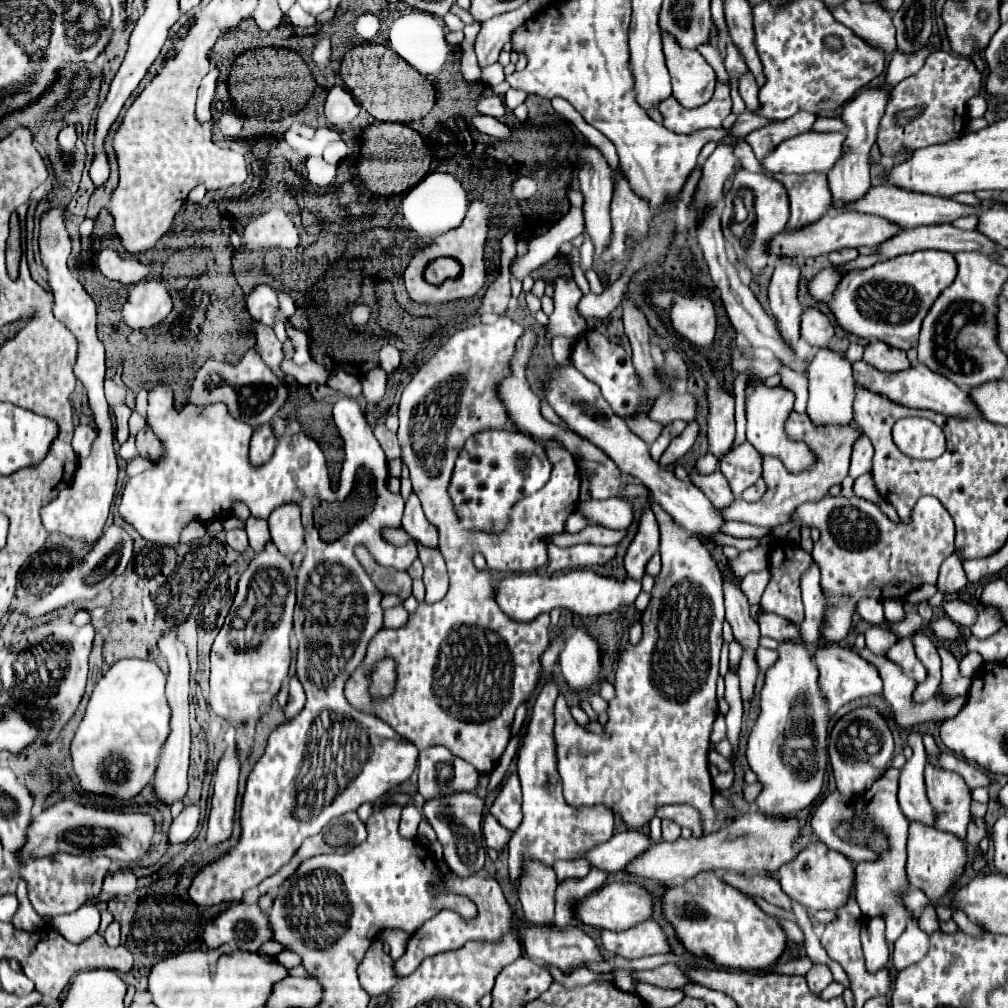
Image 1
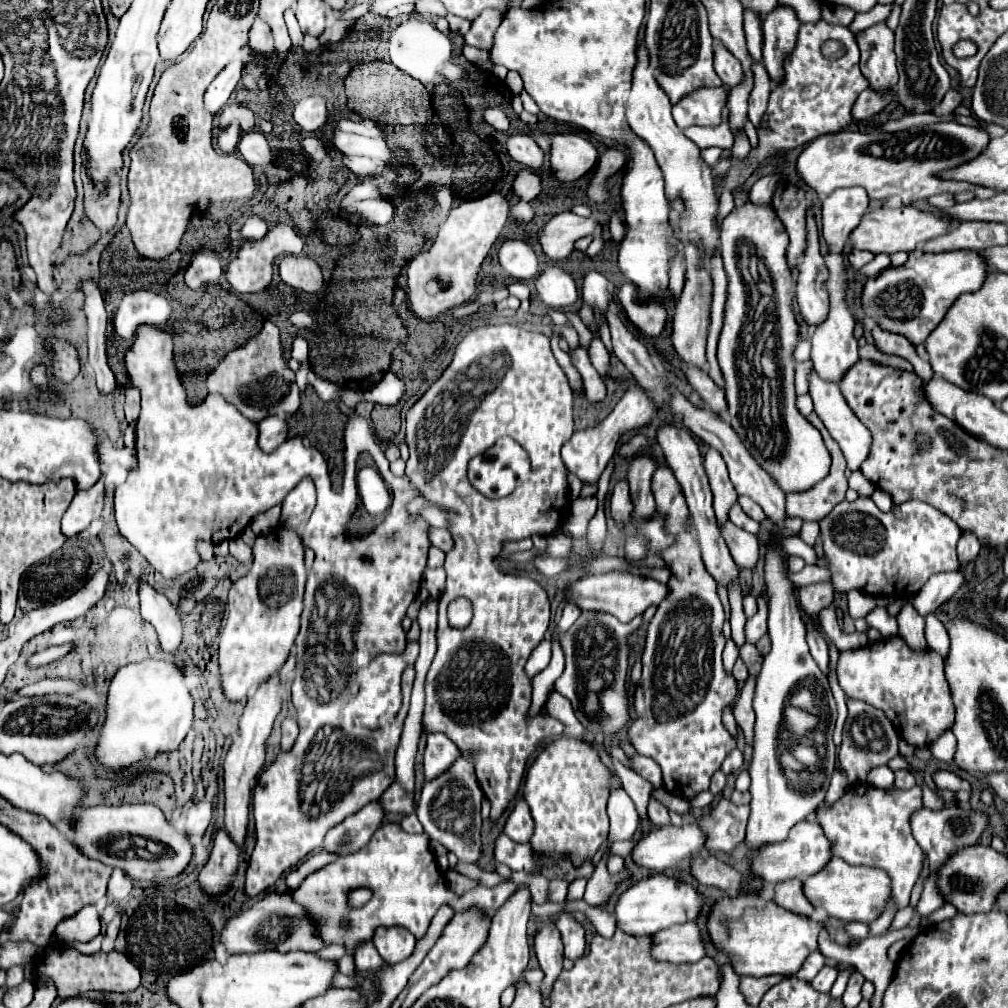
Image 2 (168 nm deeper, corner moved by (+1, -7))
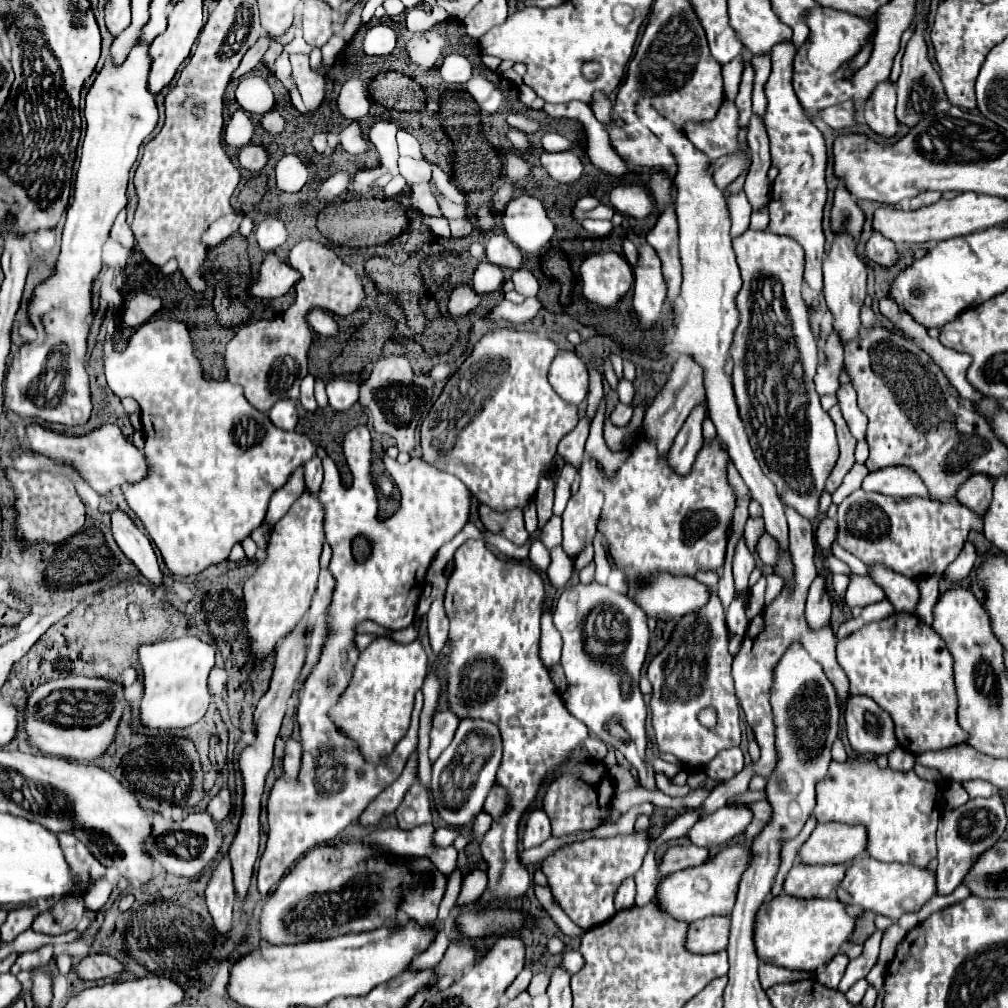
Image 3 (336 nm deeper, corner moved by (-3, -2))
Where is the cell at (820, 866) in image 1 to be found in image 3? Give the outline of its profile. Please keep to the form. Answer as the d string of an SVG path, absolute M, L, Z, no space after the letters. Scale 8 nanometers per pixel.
M856 857L856 861L848 865L850 869L846 869L846 877L838 885L836 897L842 899L844 905L854 903L860 905L864 911L874 911L876 915L886 915L894 921L908 911L918 911L936 893L934 875L914 865L882 863L872 857Z

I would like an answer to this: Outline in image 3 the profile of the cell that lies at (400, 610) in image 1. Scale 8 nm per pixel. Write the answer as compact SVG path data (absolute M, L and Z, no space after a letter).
M378 637L360 653L348 689L334 709L330 709L330 717L336 727L360 745L368 769L378 761L378 757L388 755L408 731L414 693L422 687L428 671L428 657L420 639L408 645L384 643L384 661L386 663L382 663L382 637Z

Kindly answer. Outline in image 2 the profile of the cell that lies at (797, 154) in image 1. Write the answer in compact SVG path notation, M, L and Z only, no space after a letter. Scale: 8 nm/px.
M938 122L892 134L840 130L810 142L810 146L798 156L798 174L820 196L830 196L836 188L844 186L862 186L870 200L898 196L904 204L914 204L940 192L956 194L970 190L977 193L982 189L968 182L944 180L938 174L978 158L988 142L990 134L984 128L962 126L956 122Z

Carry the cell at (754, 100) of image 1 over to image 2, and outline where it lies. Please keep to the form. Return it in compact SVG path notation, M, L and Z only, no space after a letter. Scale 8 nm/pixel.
M714 44L714 70L728 86L734 86L734 82L742 78L742 66L738 66L738 58L734 58L722 44Z

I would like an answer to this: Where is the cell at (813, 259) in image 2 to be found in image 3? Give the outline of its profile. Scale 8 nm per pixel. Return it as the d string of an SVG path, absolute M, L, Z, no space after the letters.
M784 41L782 45L774 45L772 49L772 73L766 83L768 107L764 115L766 131L770 137L770 153L772 165L780 169L770 199L770 225L768 229L776 235L788 235L798 245L802 245L806 253L806 271L804 281L810 289L822 291L822 259L818 257L818 249L824 249L824 231L822 217L826 205L826 143L822 133L812 125L812 121L804 115L800 101L792 89L792 61L796 55L794 41Z

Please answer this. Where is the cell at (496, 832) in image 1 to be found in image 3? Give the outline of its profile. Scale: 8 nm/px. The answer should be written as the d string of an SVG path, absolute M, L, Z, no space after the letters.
M646 831L620 835L612 839L590 837L584 841L562 845L560 849L556 849L554 853L550 853L546 859L540 861L540 869L548 879L554 901L578 927L588 931L594 925L608 921L616 913L614 891L626 877L632 877L640 869L646 851L648 851Z

